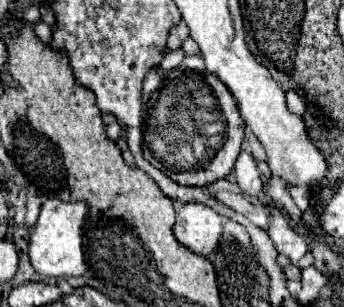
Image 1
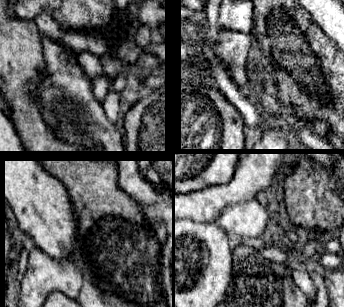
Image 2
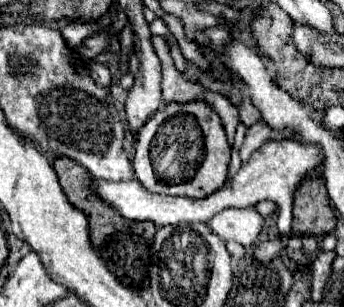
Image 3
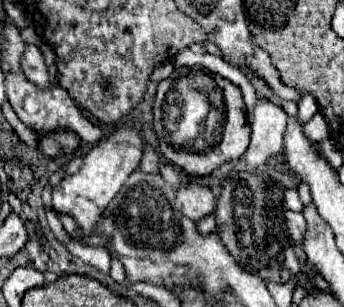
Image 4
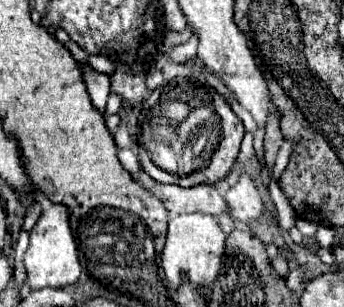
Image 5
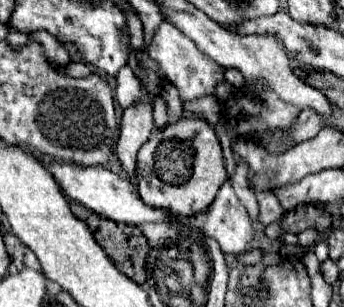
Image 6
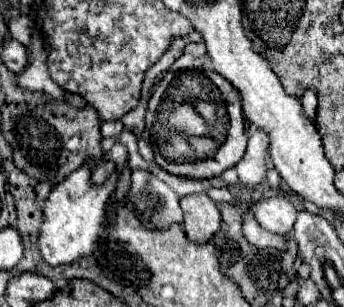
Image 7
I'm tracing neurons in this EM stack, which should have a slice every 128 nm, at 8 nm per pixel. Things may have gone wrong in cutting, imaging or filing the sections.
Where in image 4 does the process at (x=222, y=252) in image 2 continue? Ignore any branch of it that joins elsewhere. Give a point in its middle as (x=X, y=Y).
(x=197, y=200)

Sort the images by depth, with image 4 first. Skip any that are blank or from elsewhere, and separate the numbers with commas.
4, 7, 1, 5, 2, 3, 6

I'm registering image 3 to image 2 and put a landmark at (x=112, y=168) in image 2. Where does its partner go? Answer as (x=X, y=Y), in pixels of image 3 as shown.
(x=107, y=161)

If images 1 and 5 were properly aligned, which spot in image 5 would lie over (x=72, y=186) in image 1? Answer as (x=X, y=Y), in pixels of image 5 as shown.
(x=72, y=186)

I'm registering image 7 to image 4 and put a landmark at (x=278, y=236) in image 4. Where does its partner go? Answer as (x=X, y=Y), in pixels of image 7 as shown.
(x=278, y=236)

